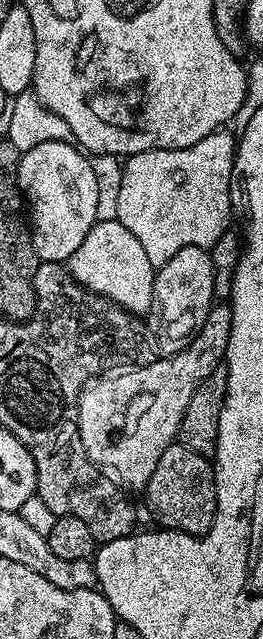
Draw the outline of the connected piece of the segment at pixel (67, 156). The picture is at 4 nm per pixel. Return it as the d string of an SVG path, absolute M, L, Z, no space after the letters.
M47 142L38 144L20 155L16 169L16 178L20 182L20 192L24 195L27 213L30 215L32 243L36 245L36 254L41 262L67 263L74 252L86 240L92 225L98 216L98 180L94 180L92 159L79 145L72 142Z

